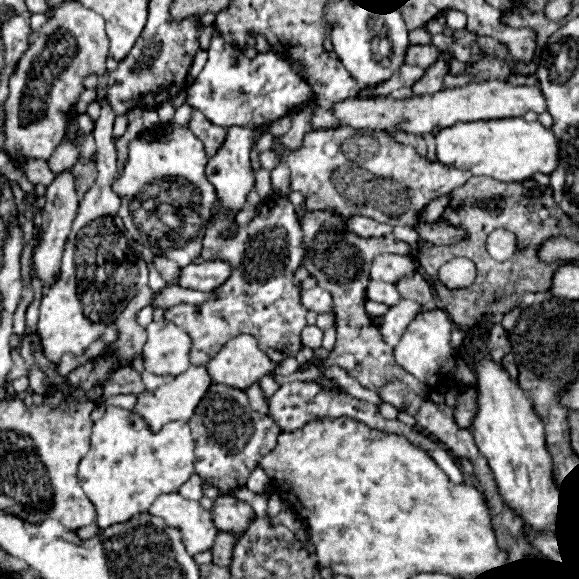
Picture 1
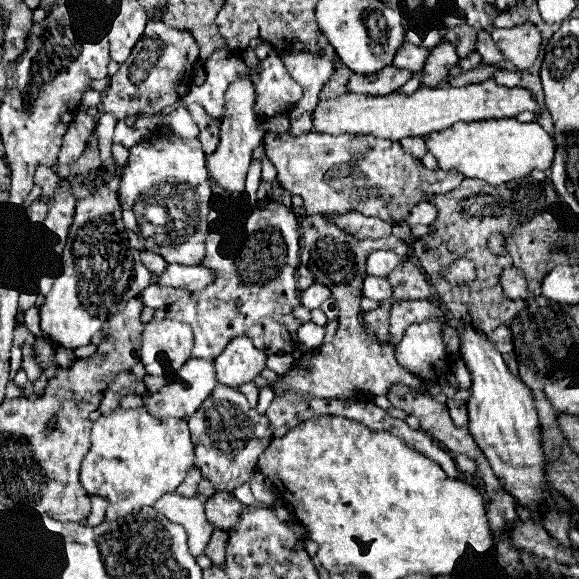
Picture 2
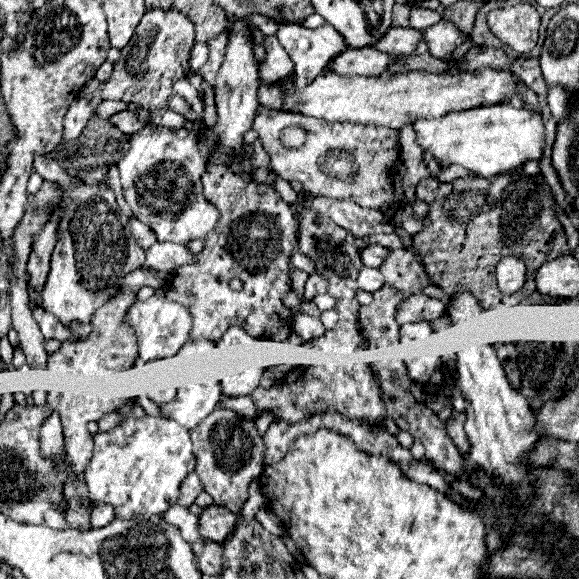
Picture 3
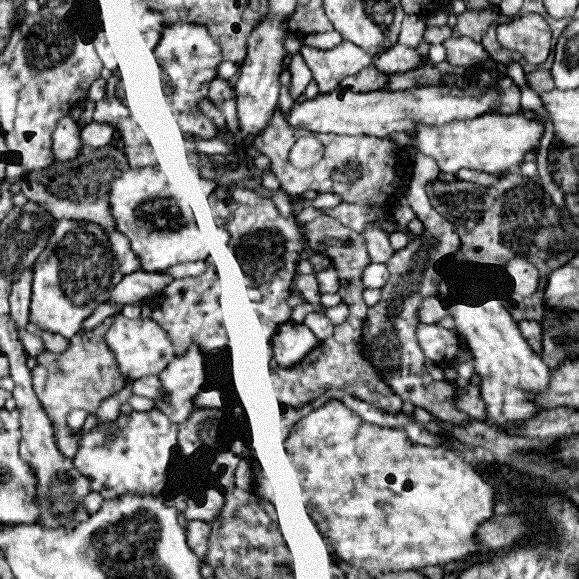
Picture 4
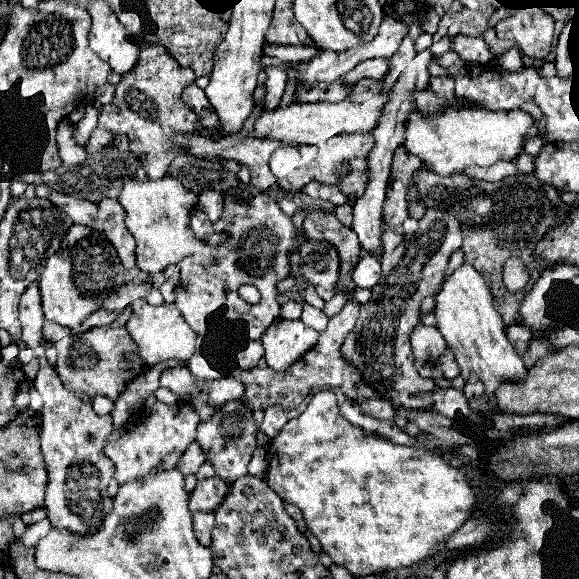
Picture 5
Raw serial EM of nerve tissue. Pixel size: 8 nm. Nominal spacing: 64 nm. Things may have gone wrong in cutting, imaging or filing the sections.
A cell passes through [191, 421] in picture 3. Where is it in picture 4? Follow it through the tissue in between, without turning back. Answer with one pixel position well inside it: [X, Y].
[184, 378]

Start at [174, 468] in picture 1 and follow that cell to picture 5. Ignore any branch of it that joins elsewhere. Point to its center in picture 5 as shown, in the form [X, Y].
[155, 439]

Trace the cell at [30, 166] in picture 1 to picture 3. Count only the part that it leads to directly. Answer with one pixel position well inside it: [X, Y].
[47, 167]

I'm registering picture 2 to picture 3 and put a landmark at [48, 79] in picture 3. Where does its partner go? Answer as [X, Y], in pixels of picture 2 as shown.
[49, 89]

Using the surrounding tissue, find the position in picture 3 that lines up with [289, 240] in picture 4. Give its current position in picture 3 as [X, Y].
[279, 229]

